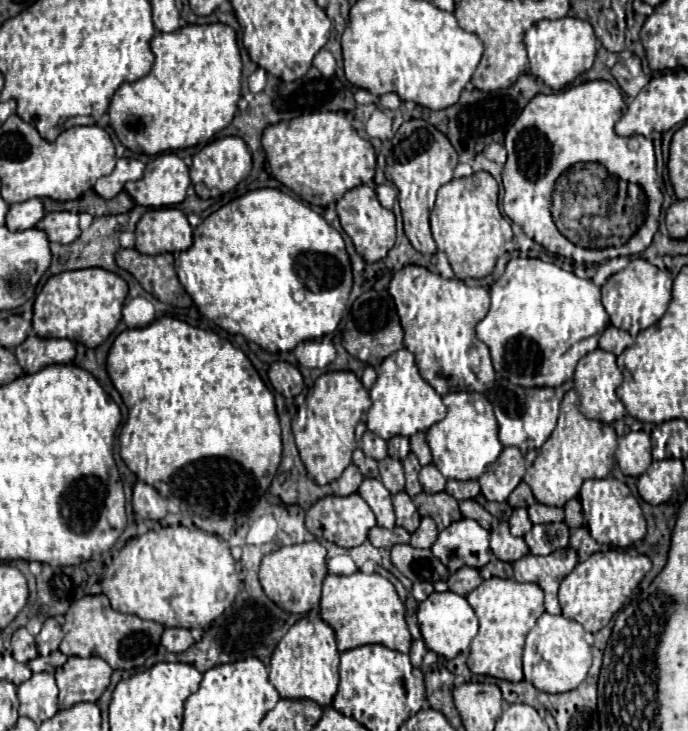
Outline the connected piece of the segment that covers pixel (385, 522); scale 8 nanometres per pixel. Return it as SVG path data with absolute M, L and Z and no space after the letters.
M366 478L358 494L366 500L366 504L376 514L378 526L382 528L394 528L394 508L392 508L392 494L384 488L384 484L378 478Z

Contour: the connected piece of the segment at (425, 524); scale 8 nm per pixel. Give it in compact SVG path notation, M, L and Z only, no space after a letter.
M422 518L420 528L410 538L410 546L414 546L414 548L432 548L436 538L438 538L438 528L436 528L434 520L432 518Z

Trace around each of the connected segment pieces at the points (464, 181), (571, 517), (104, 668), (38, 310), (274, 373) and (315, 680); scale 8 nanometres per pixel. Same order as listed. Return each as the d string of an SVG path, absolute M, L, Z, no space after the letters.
M474 172L466 178L454 178L438 190L436 206L430 214L430 226L440 252L448 256L448 262L456 278L486 278L498 256L504 252L504 244L512 238L510 220L498 210L498 182L488 172Z
M572 498L570 502L566 502L564 512L566 512L564 522L566 522L570 528L578 528L578 526L582 526L582 524L584 524L582 506L580 506L580 500L578 500L578 498Z
M70 656L68 662L56 670L60 708L70 708L78 702L96 702L108 688L110 676L112 668L100 656Z
M86 268L60 272L44 284L34 300L32 326L40 338L68 338L84 346L100 346L122 318L122 304L128 296L128 284L104 268Z
M274 362L268 370L268 380L270 384L274 386L274 390L278 394L282 394L284 398L292 398L292 396L298 396L302 392L302 374L300 370L290 364L290 362Z
M298 620L286 636L280 640L270 662L270 680L282 698L308 698L320 706L330 706L338 690L338 662L340 652L336 648L336 634L324 620Z

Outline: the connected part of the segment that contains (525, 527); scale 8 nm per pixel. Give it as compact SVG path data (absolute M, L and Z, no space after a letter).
M514 508L514 512L512 512L508 522L510 522L512 536L524 536L532 528L532 522L528 518L528 510L526 508Z

